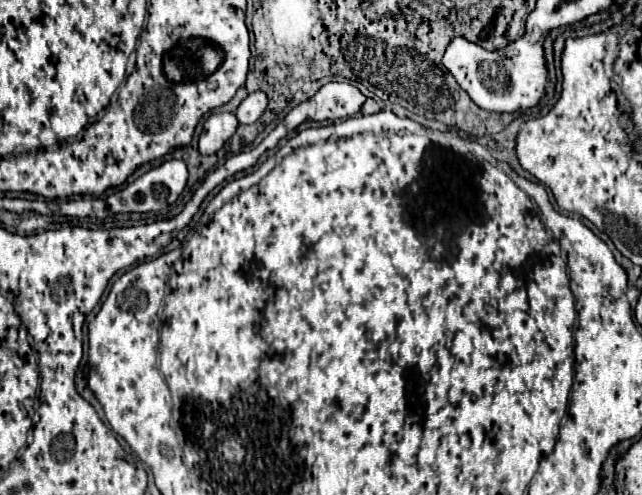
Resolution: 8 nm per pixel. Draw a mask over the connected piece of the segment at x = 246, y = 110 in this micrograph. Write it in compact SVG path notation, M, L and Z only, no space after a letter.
M253 92L249 94L237 108L237 118L241 124L253 124L261 118L261 114L267 108L267 96L265 92Z

